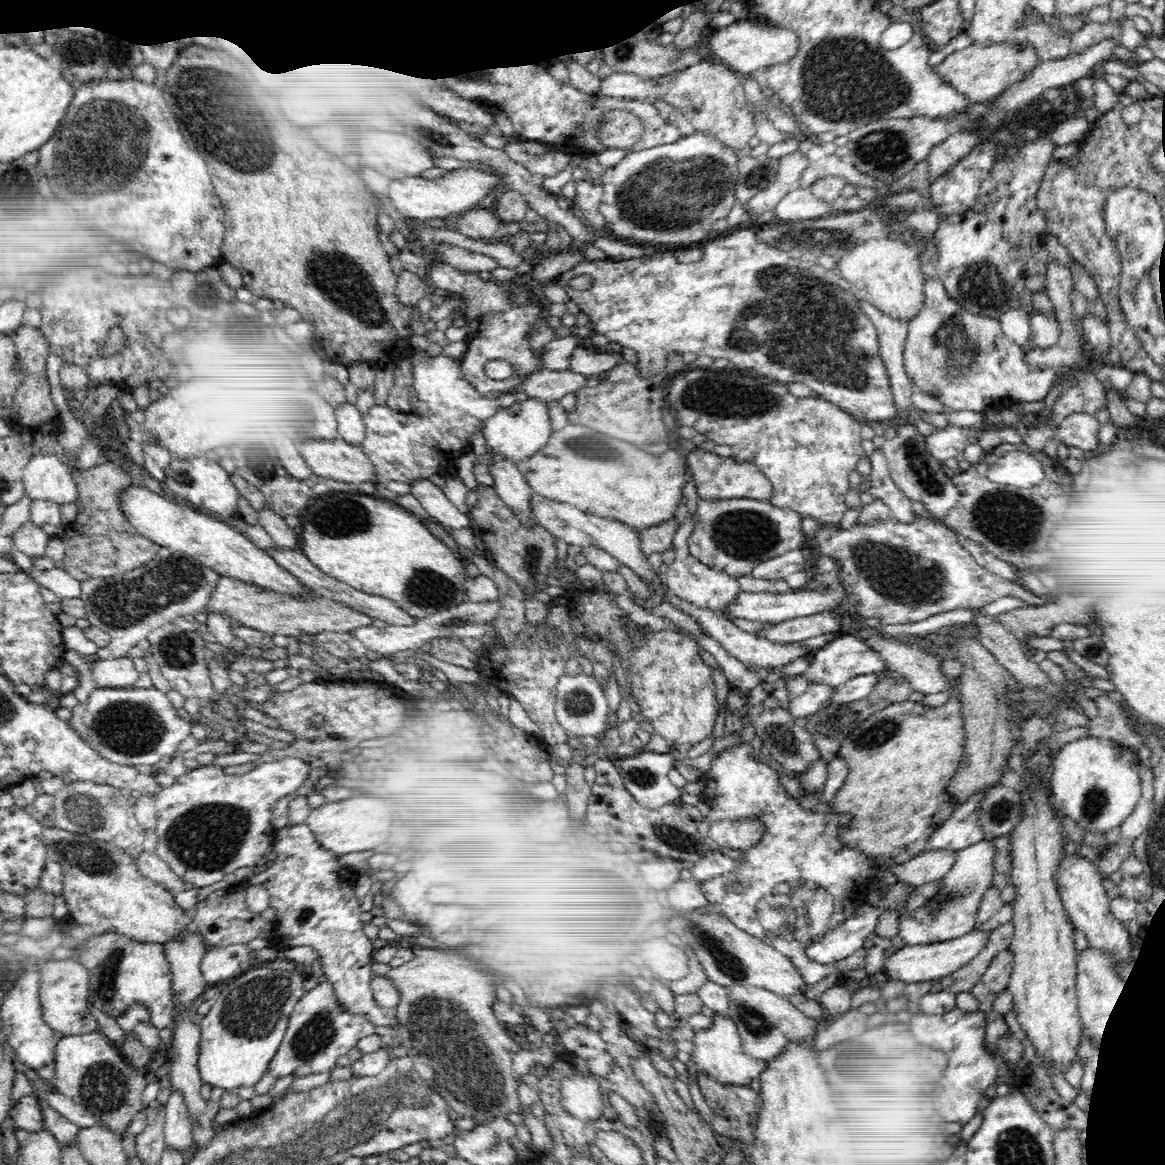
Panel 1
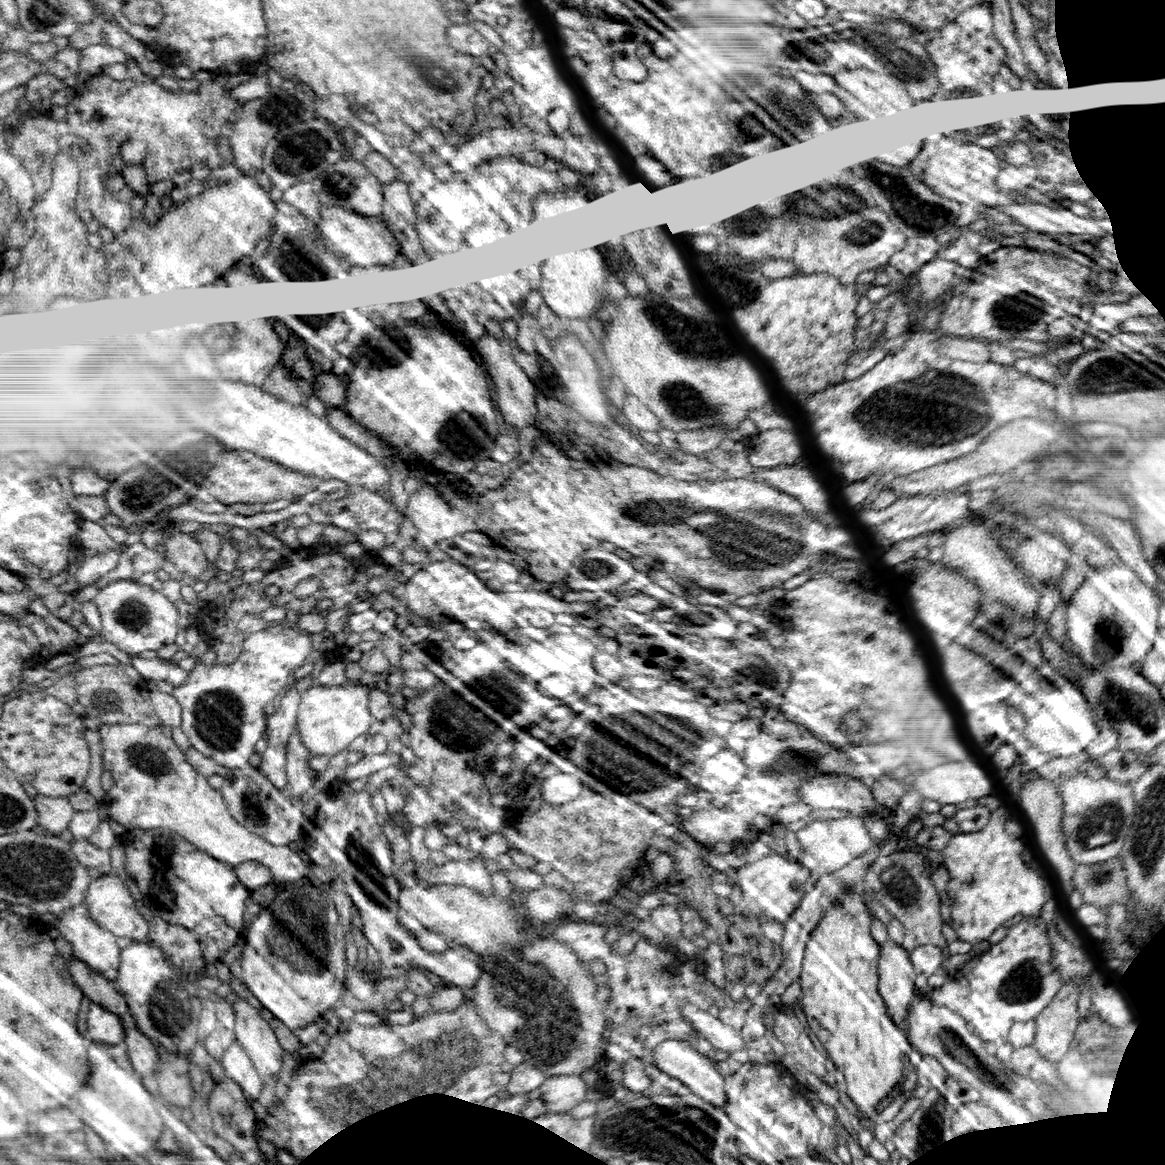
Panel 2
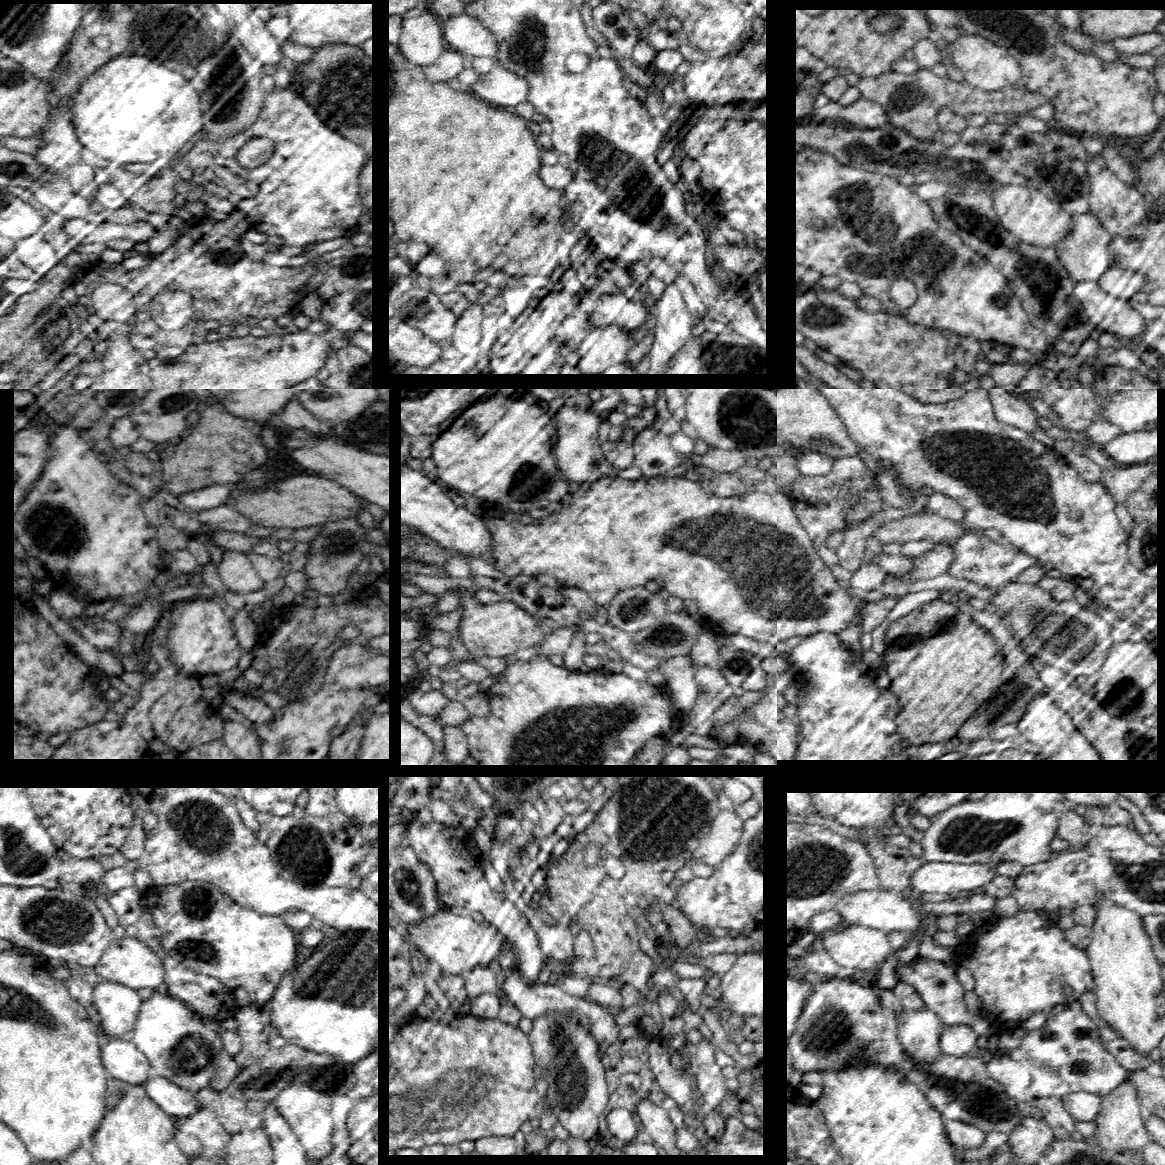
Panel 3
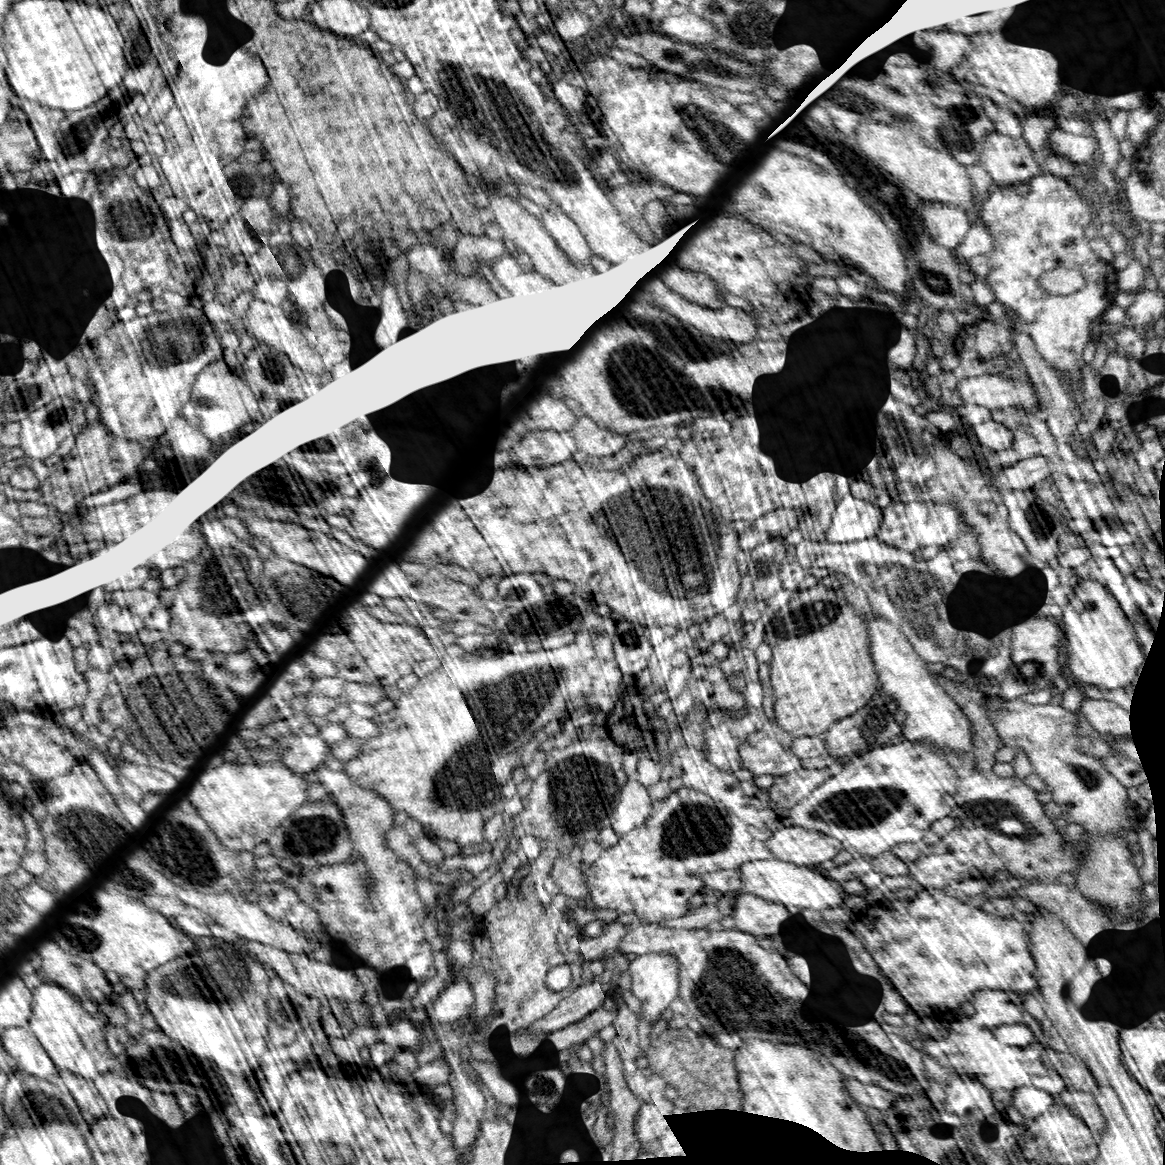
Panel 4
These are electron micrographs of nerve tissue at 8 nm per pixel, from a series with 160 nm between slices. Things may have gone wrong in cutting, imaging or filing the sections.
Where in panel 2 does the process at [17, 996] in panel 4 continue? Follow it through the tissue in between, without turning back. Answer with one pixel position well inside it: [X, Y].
[102, 953]

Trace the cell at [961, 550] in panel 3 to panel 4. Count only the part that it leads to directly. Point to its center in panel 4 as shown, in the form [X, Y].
[921, 524]

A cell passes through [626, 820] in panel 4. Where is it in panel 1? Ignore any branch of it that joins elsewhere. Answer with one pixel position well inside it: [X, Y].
[666, 960]

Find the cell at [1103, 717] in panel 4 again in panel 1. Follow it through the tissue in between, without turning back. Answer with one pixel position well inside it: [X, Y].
[1132, 828]

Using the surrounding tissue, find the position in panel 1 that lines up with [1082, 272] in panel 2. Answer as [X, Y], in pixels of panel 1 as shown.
[1074, 487]

